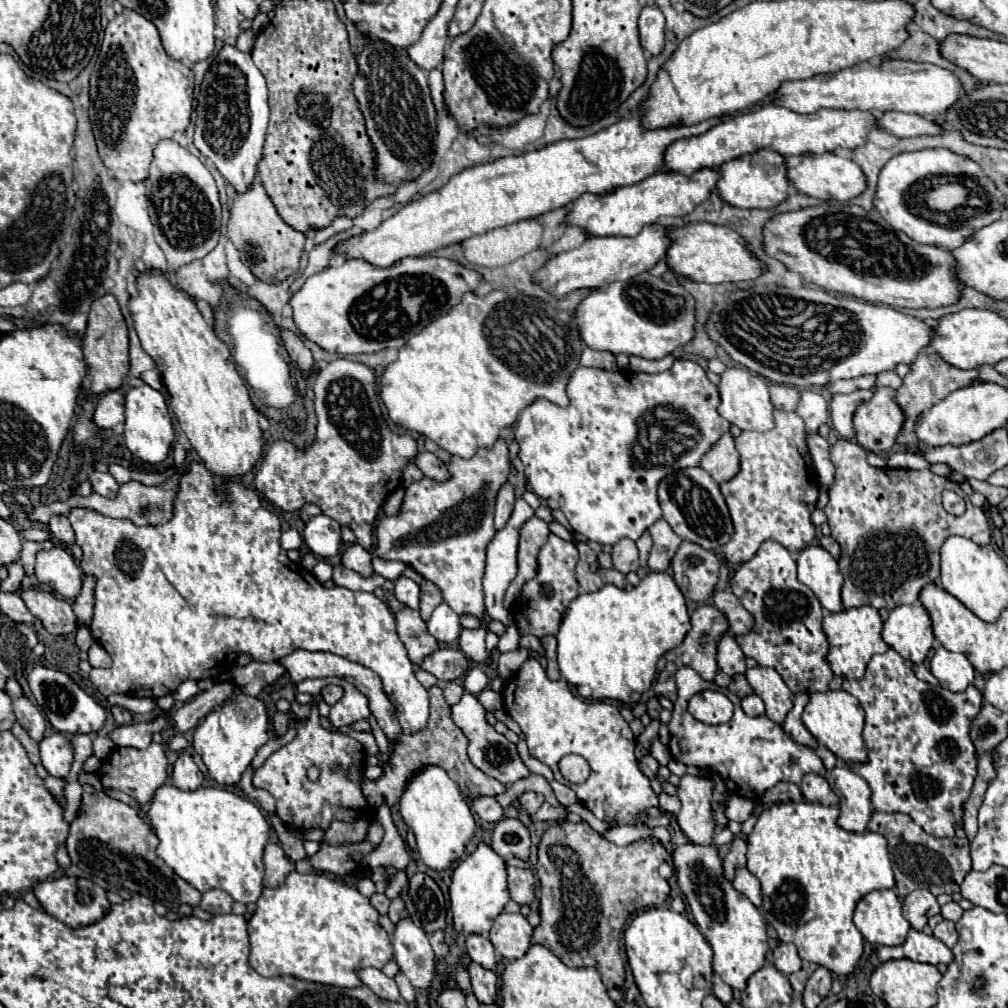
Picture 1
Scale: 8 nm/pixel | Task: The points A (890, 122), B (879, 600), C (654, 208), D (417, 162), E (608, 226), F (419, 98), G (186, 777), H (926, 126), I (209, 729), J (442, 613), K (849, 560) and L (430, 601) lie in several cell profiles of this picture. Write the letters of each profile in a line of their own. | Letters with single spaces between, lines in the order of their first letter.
A H
B K
C E
D F
G
I
J
L

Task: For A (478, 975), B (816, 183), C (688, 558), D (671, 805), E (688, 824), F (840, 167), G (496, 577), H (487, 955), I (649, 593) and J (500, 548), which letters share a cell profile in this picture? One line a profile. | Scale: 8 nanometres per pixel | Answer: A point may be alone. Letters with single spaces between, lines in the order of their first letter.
A
B F
C
D
E
G J
H
I

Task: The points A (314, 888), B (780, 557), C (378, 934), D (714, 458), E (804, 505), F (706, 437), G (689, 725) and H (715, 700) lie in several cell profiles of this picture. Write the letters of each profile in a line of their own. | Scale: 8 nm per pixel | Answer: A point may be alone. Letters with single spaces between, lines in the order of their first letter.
A C
B
D
E
F
G
H

